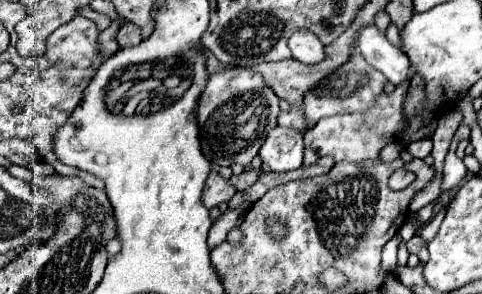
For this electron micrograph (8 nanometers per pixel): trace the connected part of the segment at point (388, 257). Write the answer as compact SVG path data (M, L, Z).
M396 234L382 250L382 268L386 268L386 272L394 272L396 268L396 252L398 252L398 244L402 242L402 236Z

